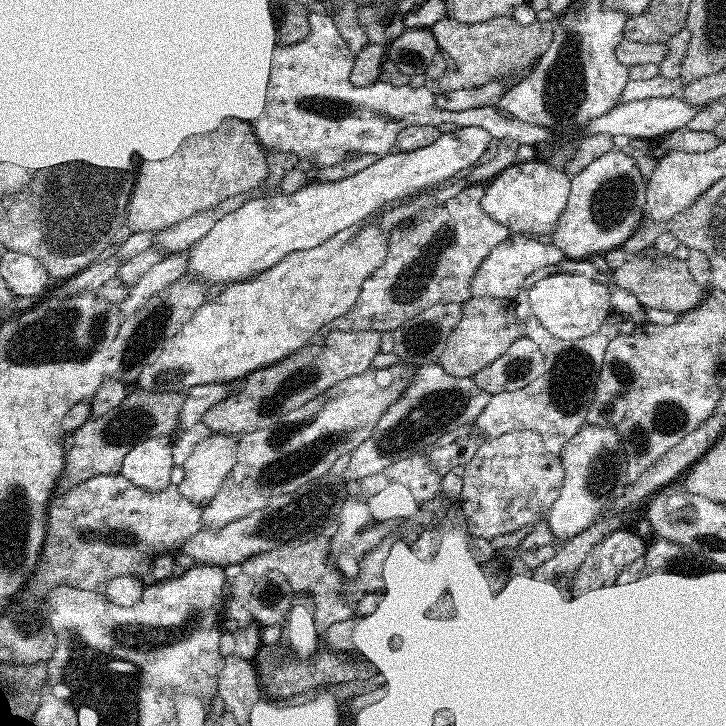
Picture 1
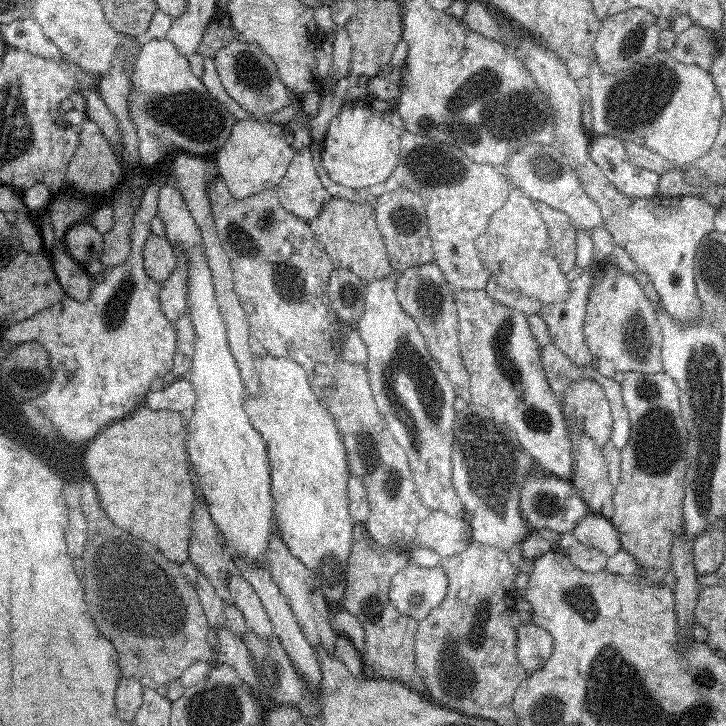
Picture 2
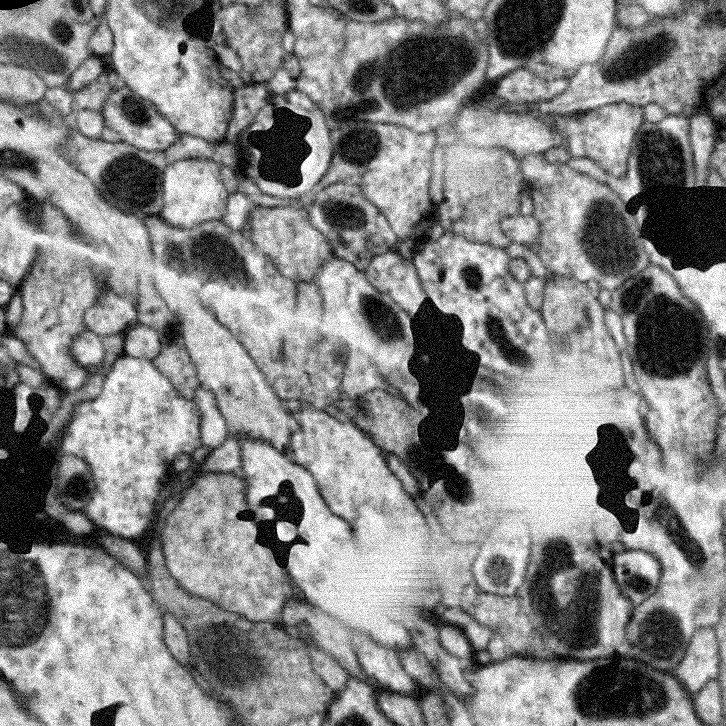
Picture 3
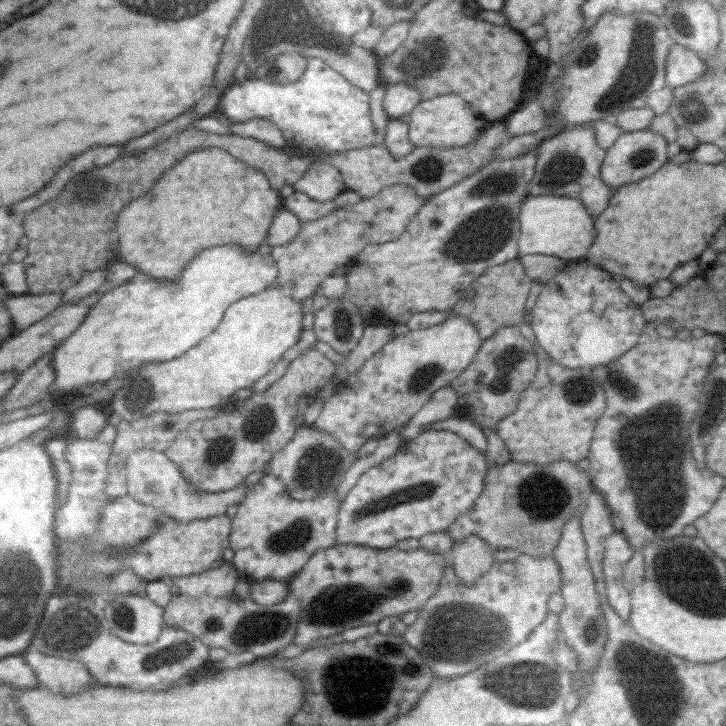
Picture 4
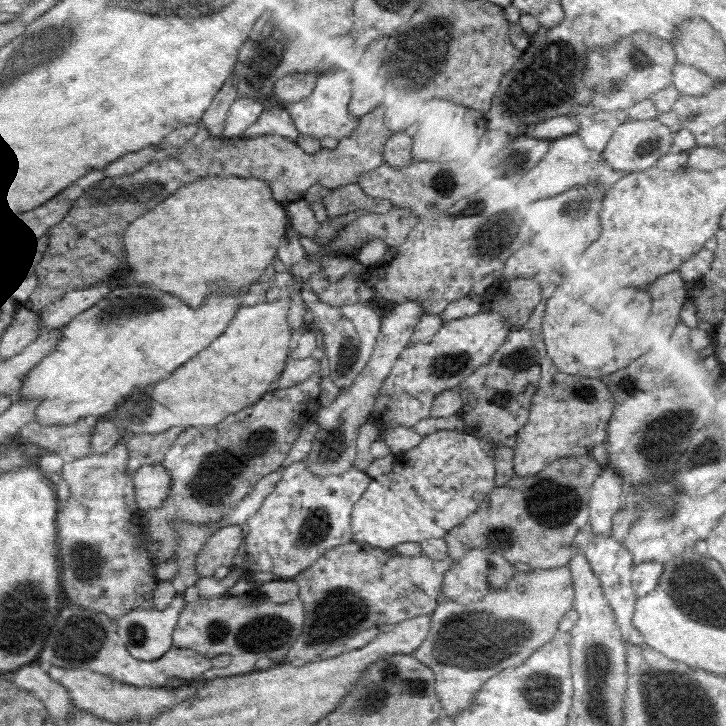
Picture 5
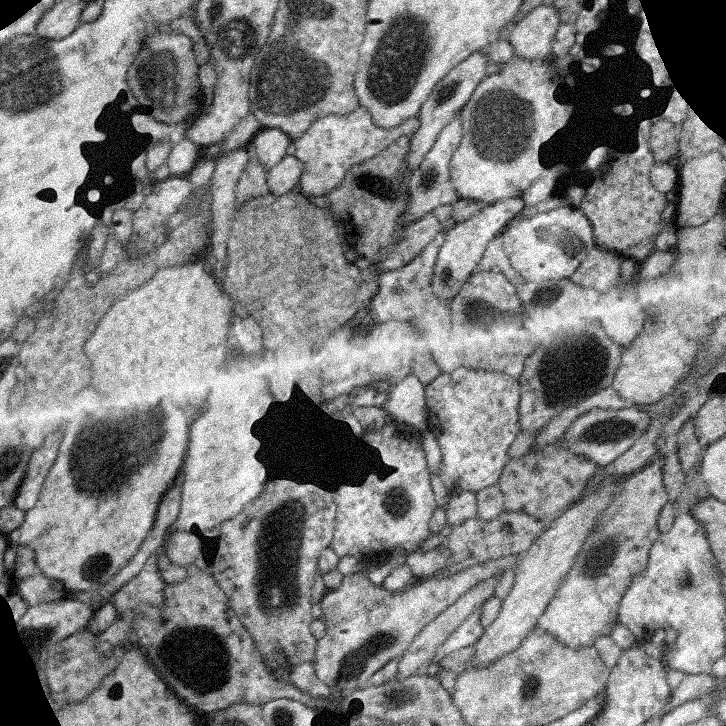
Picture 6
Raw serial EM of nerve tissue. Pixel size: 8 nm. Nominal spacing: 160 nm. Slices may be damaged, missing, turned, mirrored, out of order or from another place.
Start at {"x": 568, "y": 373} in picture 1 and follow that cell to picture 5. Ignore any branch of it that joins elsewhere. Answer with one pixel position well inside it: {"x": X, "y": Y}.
{"x": 569, "y": 415}

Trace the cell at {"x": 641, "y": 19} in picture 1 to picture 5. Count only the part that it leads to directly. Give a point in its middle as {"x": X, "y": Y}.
{"x": 691, "y": 81}

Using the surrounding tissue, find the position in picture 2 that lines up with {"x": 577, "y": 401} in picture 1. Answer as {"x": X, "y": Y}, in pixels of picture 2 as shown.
{"x": 451, "y": 164}

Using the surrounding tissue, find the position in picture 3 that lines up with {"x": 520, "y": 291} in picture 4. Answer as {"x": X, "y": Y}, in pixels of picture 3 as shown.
{"x": 267, "y": 210}

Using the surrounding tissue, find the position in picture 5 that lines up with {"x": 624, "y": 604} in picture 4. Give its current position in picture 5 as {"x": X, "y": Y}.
{"x": 631, "y": 610}

